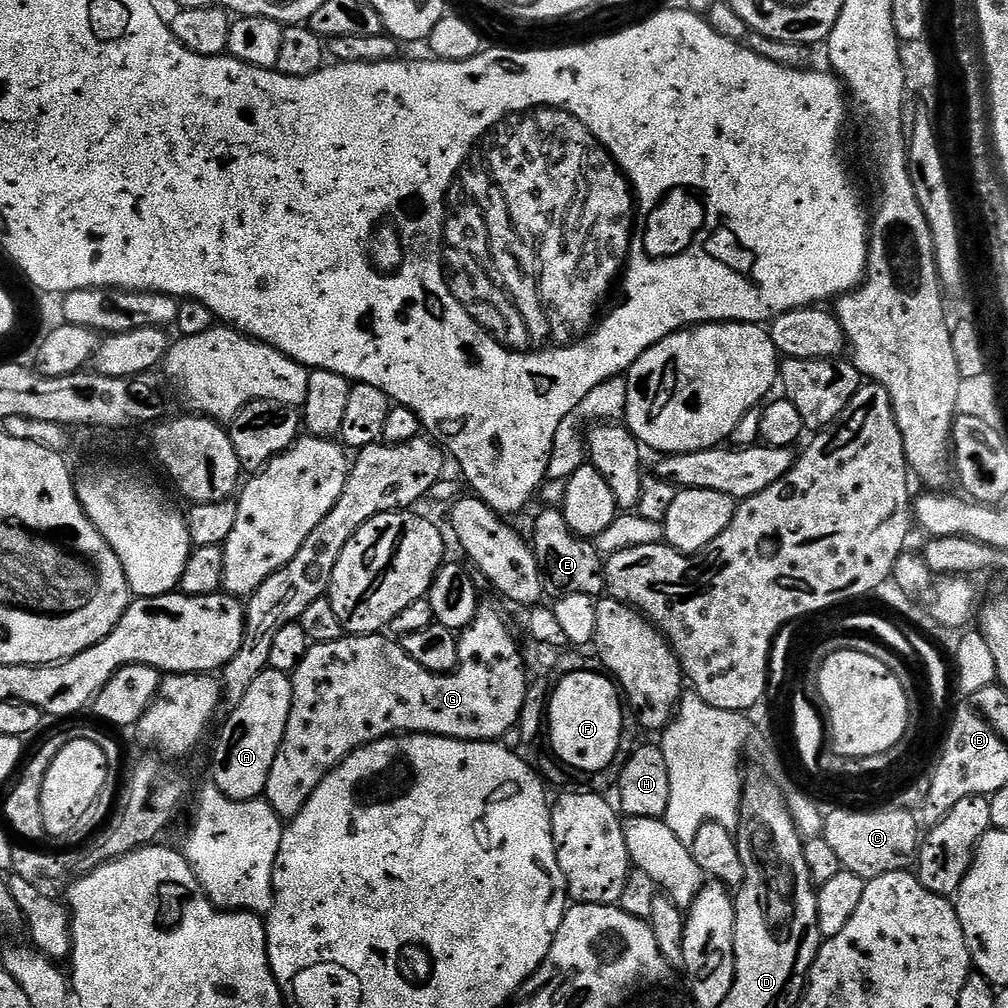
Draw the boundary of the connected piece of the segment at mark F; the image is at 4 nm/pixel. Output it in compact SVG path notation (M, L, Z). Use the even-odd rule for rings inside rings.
M572 670L561 675L551 689L547 699L546 736L552 743L551 755L560 764L573 773L591 774L610 767L621 751L625 705L621 689L607 675L582 671Z

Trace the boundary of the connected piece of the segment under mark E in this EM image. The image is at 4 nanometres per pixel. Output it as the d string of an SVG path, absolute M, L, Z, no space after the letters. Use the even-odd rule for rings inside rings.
M548 506L542 510L534 522L530 543L542 574L545 595L552 600L570 594L599 597L605 591L602 556L591 541L573 534L561 509Z

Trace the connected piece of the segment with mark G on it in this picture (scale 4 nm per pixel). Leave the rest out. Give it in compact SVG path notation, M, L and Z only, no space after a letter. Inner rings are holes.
M488 602L481 603L472 621L459 633L458 639L460 642L458 658L460 660L456 663L456 669L453 672L431 672L422 666L418 666L418 662L414 662L414 658L410 658L404 653L395 639L389 638L384 634L374 636L353 636L346 634L341 640L326 642L325 644L312 644L307 654L302 658L300 665L296 667L296 671L291 673L292 709L290 710L290 718L286 722L286 734L282 738L282 746L274 758L274 766L270 766L270 778L266 782L266 790L264 791L264 796L270 807L282 818L291 818L298 815L302 810L302 806L306 806L310 794L314 794L316 787L324 781L324 776L333 772L354 749L375 740L381 740L387 736L423 734L426 736L445 736L446 738L454 738L455 740L486 740L496 742L508 730L517 727L519 725L519 716L522 714L523 700L526 698L530 683L530 676L524 673L524 660L520 657L520 648L516 645L515 638L512 637L512 628L508 625L507 618L494 605L488 604Z

